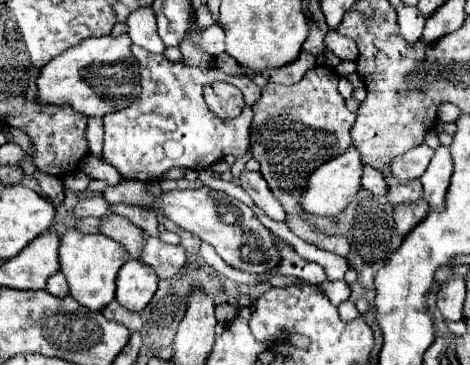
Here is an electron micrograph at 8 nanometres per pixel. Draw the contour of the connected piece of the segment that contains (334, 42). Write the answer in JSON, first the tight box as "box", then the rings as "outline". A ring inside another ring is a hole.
{"box":[325,31,359,61],"outline":[[[327,31],[325,43],[327,43],[327,47],[329,47],[337,57],[341,57],[343,61],[353,61],[353,59],[357,59],[357,55],[359,55],[357,43],[355,43],[351,37],[339,35],[337,31]]]}

